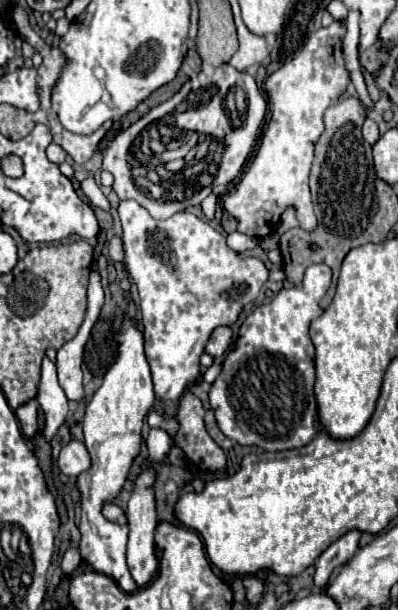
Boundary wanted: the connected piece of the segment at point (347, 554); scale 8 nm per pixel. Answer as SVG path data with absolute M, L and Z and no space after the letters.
M352 529L344 533L340 539L336 539L326 551L322 551L322 555L316 561L316 577L314 577L318 587L326 587L330 573L338 565L344 565L348 559L352 559L352 555L358 549L358 541L360 541L360 531Z

